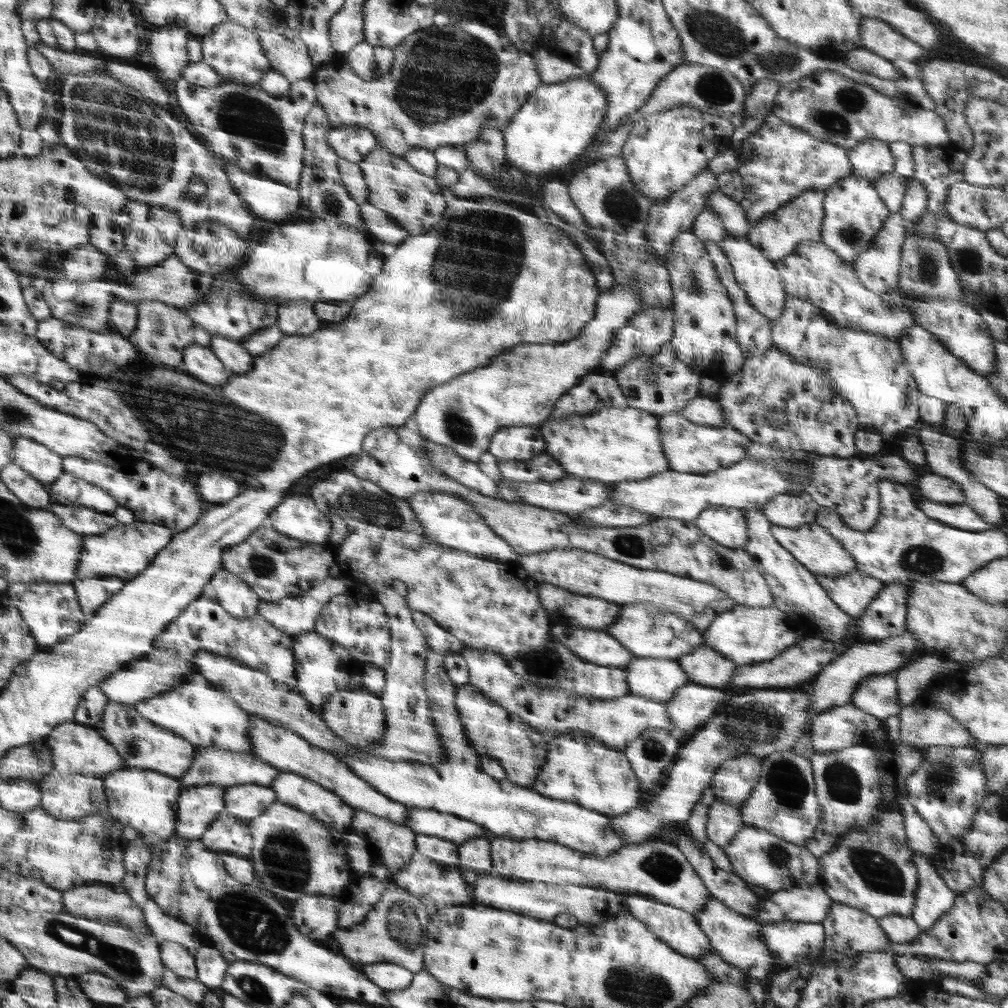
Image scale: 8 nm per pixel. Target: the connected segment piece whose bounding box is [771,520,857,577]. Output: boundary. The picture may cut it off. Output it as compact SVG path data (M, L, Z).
M815 520L810 524L798 528L785 527L782 525L771 526L772 536L786 549L798 562L801 562L810 572L816 575L823 574L826 577L842 576L853 570L857 570L856 561L846 549L841 547L829 532L820 526Z

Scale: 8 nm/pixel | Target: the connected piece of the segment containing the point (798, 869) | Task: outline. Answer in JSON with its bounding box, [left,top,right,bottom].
[724,825,818,892]

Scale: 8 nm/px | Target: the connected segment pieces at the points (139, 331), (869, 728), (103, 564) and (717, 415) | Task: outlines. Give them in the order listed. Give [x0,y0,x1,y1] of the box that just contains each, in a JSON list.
[[126,301,211,368],[812,705,883,752],[79,520,174,581],[679,396,725,426]]

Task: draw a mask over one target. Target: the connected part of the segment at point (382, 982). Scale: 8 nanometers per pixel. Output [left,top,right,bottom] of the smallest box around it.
[364,963,414,990]

